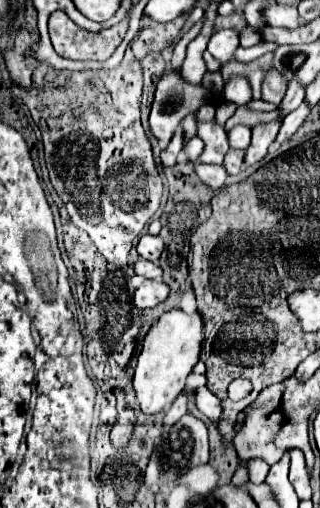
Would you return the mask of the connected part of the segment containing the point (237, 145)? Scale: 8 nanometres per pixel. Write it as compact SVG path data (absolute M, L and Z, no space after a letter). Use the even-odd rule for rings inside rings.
M243 125L234 126L229 130L229 145L235 149L247 149L251 141L251 130Z

